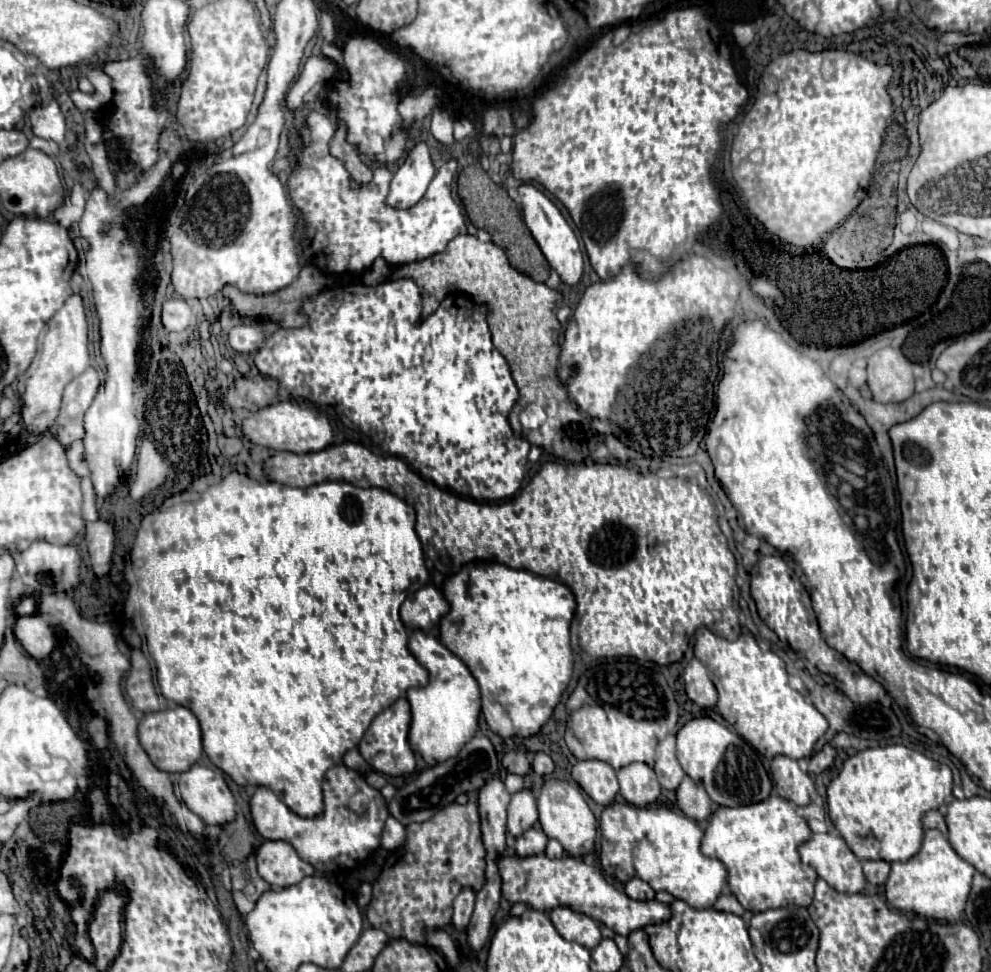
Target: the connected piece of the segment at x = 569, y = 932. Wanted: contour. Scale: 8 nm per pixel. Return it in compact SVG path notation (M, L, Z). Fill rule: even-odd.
M555 908L555 910L551 910L549 916L551 916L557 932L569 942L577 942L577 944L593 950L603 938L599 924L585 914L577 914L569 908Z

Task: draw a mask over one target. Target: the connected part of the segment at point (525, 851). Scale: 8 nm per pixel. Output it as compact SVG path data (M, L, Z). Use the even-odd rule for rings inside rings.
M533 826L529 830L525 830L521 836L517 836L517 842L515 842L515 854L517 856L531 856L531 854L537 854L537 852L543 852L545 846L547 846L547 836L541 828Z

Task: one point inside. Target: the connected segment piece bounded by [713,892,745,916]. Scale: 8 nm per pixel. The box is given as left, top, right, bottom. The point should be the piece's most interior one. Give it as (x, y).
(728, 903)

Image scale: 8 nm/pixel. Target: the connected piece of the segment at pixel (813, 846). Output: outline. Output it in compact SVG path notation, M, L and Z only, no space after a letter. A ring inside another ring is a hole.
M813 834L805 844L801 844L799 854L801 860L813 866L819 878L823 878L831 888L837 888L837 892L859 894L867 882L861 860L837 834Z

